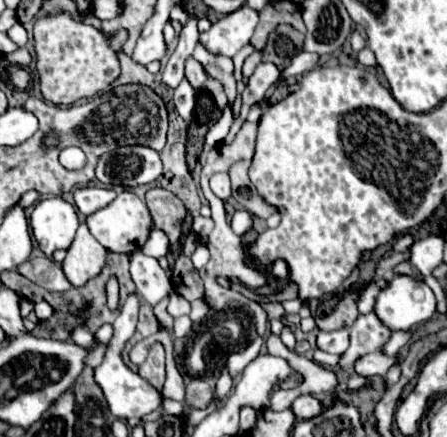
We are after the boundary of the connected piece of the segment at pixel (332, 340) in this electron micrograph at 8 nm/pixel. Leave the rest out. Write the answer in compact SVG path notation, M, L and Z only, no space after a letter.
M335 329L335 331L321 331L317 337L317 347L327 353L345 353L349 347L349 329Z

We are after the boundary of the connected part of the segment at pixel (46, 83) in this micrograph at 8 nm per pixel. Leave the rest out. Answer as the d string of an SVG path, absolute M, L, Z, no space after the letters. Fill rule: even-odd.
M65 13L53 19L39 19L35 23L35 53L43 97L55 105L71 105L105 91L119 77L115 51L121 49L123 37L127 37L127 33L119 31L109 37L83 21L73 21Z

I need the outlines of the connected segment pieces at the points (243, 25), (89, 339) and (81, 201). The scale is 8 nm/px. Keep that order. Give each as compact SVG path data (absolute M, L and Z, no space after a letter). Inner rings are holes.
M243 5L237 11L215 21L209 31L199 33L199 41L211 53L235 57L237 51L241 51L241 47L247 45L249 39L253 37L257 21L259 21L259 13Z
M73 327L71 331L69 331L69 335L71 335L71 341L75 341L77 345L81 345L81 347L93 347L93 335L85 329L85 327Z
M83 187L75 191L75 205L83 215L91 215L103 207L107 207L117 193L113 189L101 189L101 187Z

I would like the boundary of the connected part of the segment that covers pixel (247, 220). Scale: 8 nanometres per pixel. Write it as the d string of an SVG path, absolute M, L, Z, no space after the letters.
M235 211L231 221L231 227L235 233L239 233L240 236L245 235L247 231L253 229L253 219L247 211Z

